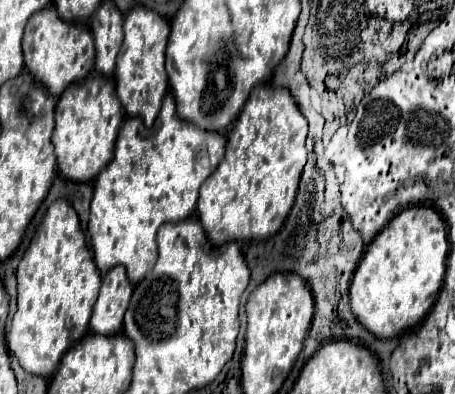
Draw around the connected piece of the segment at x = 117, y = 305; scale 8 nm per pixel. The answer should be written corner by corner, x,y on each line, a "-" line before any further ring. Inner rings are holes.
116,266
102,276
98,302
94,304
90,330
96,334
116,334
122,330
122,318
132,296
132,282
124,266

